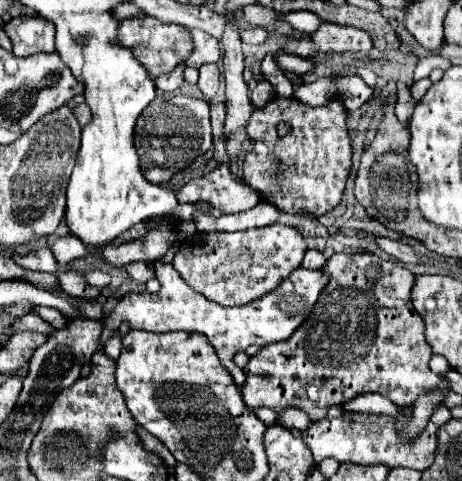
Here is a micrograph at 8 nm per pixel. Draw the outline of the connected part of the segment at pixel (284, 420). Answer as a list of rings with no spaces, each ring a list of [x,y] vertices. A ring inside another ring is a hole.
[[[285,407],[279,413],[279,417],[277,417],[275,423],[281,425],[281,427],[285,427],[285,429],[289,429],[289,431],[301,431],[301,429],[305,429],[305,427],[311,425],[311,419],[305,415],[305,411],[301,411],[297,407]]]

